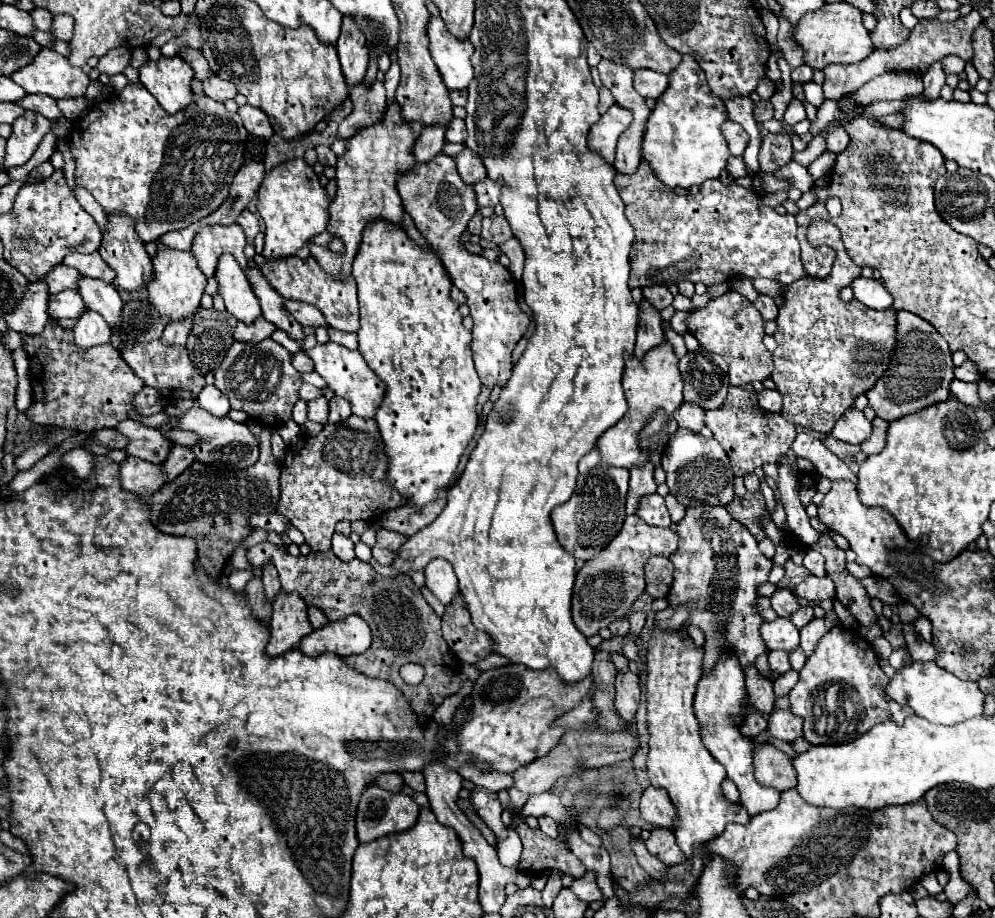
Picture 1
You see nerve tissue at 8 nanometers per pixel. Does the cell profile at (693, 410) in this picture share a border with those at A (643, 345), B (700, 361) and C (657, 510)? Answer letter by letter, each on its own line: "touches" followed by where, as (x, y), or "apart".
A: apart
B: touches (696, 403)
C: apart

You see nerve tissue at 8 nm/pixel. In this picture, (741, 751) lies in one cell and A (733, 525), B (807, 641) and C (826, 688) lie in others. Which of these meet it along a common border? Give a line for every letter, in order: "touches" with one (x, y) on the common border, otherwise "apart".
A: touches (721, 656)
B: apart
C: apart

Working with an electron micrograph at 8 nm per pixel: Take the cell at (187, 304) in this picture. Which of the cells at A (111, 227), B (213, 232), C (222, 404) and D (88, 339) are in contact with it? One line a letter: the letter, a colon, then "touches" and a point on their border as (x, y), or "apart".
A: touches (152, 269)
B: touches (197, 264)
C: apart
D: apart

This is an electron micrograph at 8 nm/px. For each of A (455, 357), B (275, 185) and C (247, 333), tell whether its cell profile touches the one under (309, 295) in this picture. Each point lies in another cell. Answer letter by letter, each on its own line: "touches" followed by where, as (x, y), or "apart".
A: touches (357, 301)
B: touches (282, 256)
C: apart

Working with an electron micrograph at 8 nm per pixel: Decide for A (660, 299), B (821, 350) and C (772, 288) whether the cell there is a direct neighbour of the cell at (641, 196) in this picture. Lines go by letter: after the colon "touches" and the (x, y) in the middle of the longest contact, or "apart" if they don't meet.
A: touches (654, 285)
B: touches (796, 279)
C: touches (770, 279)

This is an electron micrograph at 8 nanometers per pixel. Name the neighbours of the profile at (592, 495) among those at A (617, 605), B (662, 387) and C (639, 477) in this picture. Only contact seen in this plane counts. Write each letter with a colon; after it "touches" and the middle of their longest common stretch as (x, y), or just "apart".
A: touches (609, 542)
B: touches (614, 465)
C: touches (627, 493)

